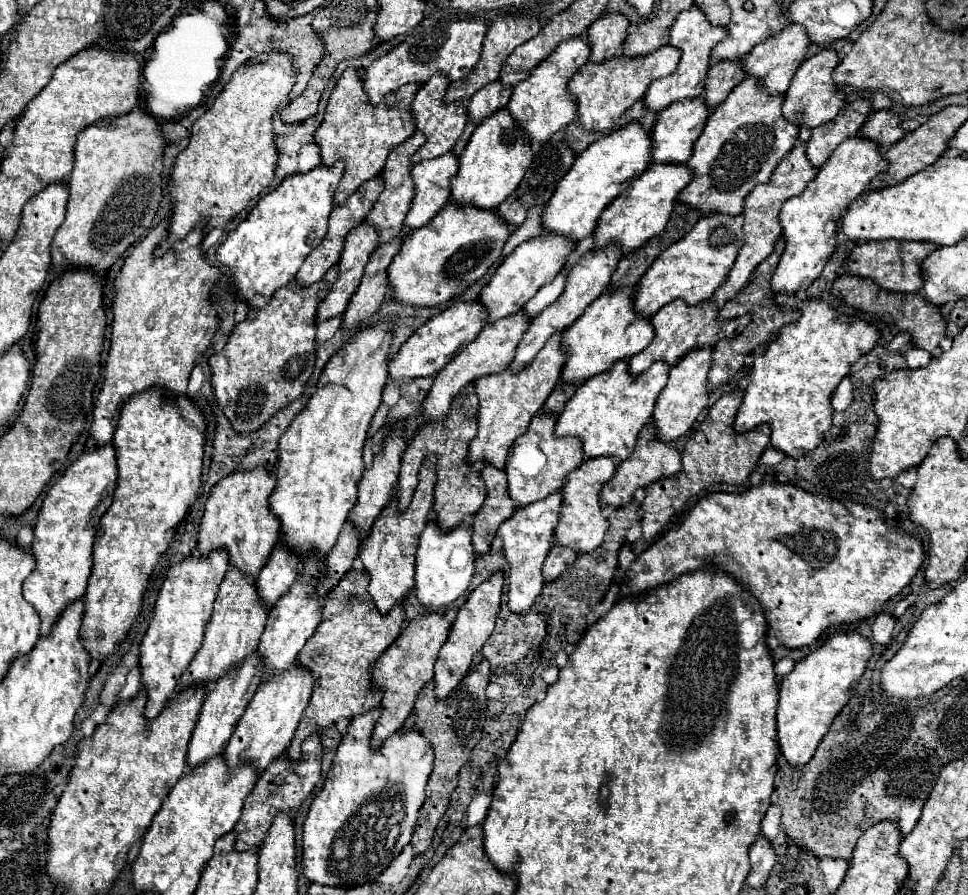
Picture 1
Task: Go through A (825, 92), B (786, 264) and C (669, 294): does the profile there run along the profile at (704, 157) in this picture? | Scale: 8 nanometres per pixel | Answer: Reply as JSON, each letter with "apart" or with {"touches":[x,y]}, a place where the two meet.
{"A":{"touches":[784,115]},"B":"apart","C":{"touches":[725,213]}}

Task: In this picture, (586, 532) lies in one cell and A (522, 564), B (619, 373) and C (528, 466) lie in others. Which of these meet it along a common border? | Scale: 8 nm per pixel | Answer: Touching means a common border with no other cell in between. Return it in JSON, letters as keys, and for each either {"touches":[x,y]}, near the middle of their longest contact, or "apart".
{"A":{"touches":[559,517]},"B":{"touches":[602,455]},"C":{"touches":[572,470]}}

